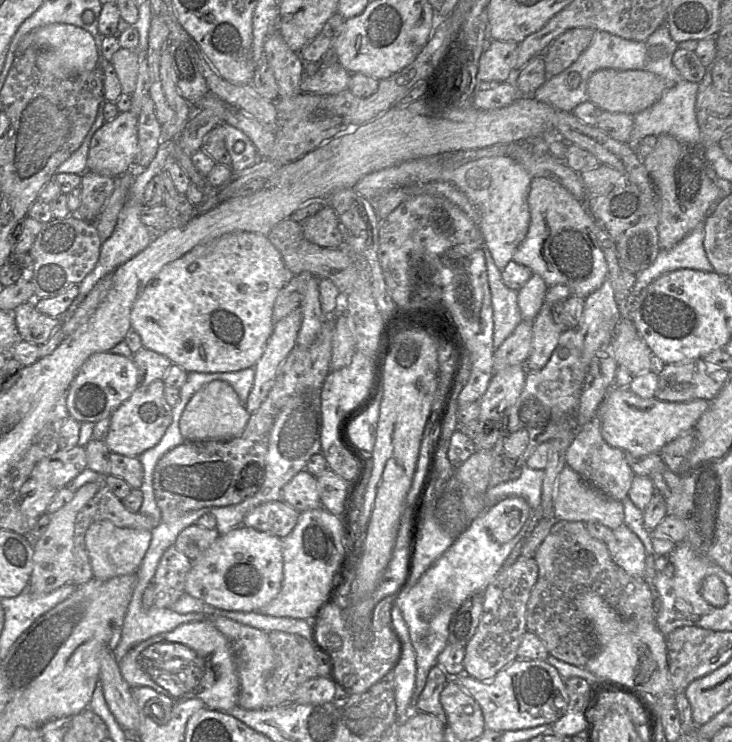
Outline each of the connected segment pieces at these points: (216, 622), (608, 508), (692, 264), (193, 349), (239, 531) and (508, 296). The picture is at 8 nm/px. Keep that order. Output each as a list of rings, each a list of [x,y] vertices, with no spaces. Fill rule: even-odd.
[[[212,616],[209,620],[228,639],[233,649],[239,677],[238,705],[246,710],[267,709],[266,681],[275,665],[275,656],[268,633],[222,616]]]
[[[565,465],[554,488],[554,519],[566,521],[598,522],[611,530],[624,523],[624,507],[621,501],[612,499],[586,483],[572,468]]]
[[[701,222],[672,248],[660,249],[653,264],[635,275],[633,296],[637,296],[651,282],[668,272],[678,269],[714,271],[704,249],[704,237],[704,222]]]
[[[236,231],[205,241],[165,265],[135,301],[130,321],[143,347],[166,356],[187,373],[224,373],[254,368],[274,328],[273,309],[279,292],[293,275],[267,235]]]
[[[241,525],[220,535],[198,560],[191,563],[185,592],[220,610],[254,612],[278,595],[282,582],[282,539]]]
[[[485,244],[483,252],[491,293],[493,348],[496,350],[522,321],[522,316],[518,307],[518,292],[504,284],[501,271],[495,265]]]

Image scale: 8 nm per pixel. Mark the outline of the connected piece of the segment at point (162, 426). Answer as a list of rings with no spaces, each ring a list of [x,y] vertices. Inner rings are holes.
[[[163,380],[138,386],[132,395],[116,408],[110,416],[110,427],[105,444],[110,452],[128,457],[138,457],[157,445],[172,422],[172,409],[165,397]]]

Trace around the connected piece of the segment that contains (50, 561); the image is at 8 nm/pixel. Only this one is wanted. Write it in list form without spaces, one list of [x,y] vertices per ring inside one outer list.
[[[102,481],[88,482],[75,491],[73,499],[51,514],[50,522],[34,545],[33,570],[29,581],[29,591],[34,594],[47,594],[61,586],[72,583],[74,575],[74,529],[77,514],[102,487]]]

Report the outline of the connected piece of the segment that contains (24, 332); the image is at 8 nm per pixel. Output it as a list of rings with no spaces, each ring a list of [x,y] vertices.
[[[34,301],[19,305],[13,316],[20,339],[35,345],[42,345],[62,324],[61,317],[51,317],[37,310]]]

